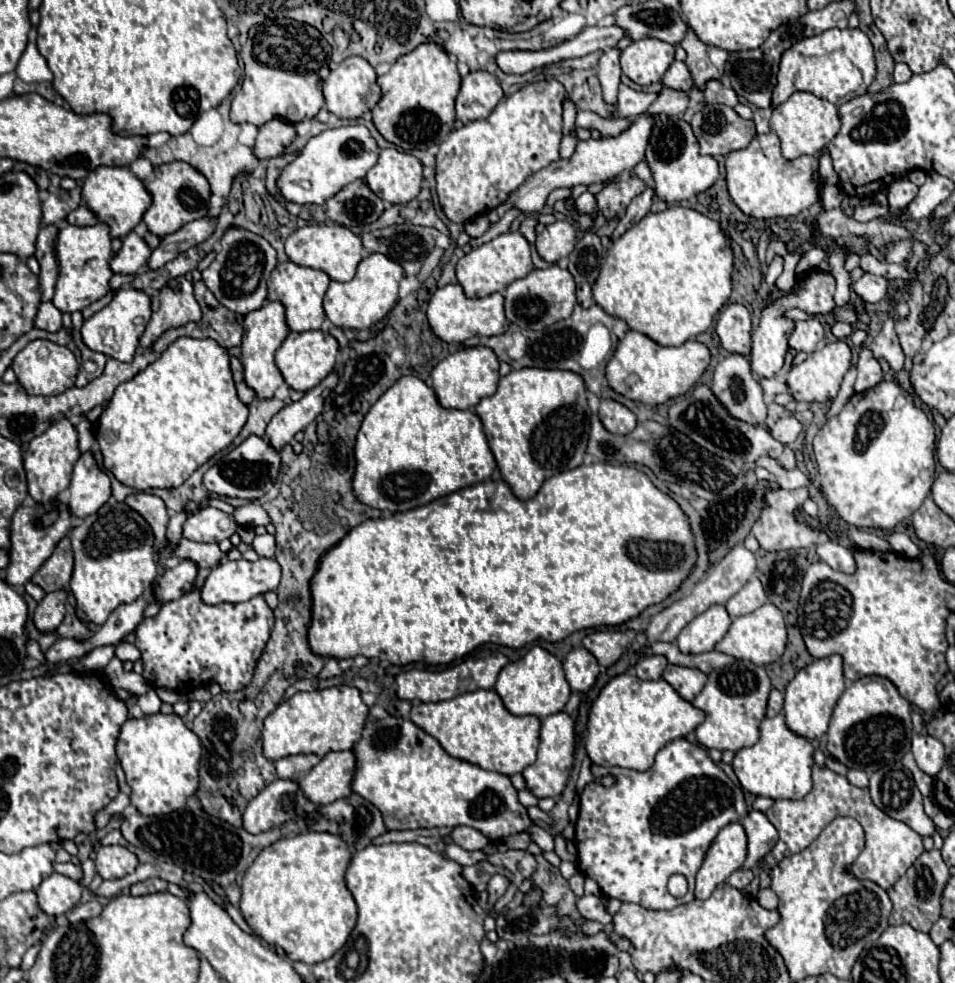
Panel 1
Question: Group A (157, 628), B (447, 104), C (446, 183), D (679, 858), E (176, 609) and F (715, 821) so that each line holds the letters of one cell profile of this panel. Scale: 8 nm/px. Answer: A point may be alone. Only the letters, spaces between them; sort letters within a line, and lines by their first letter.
A E
B
C
D F

